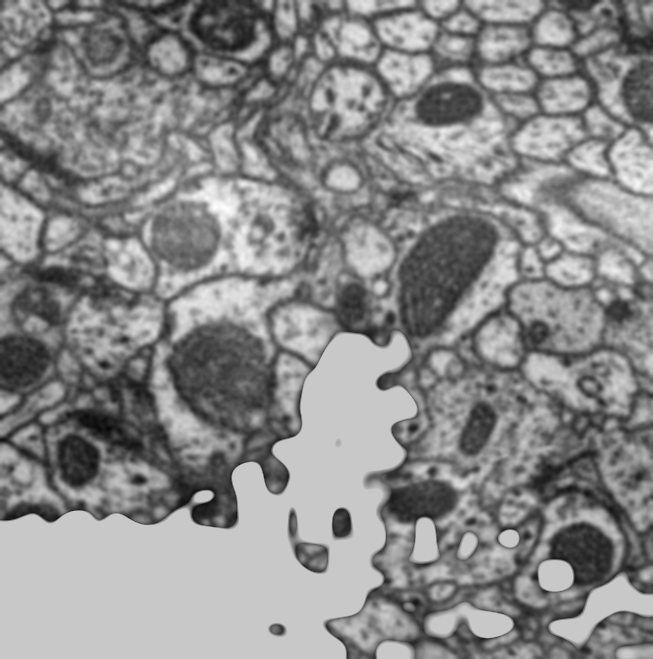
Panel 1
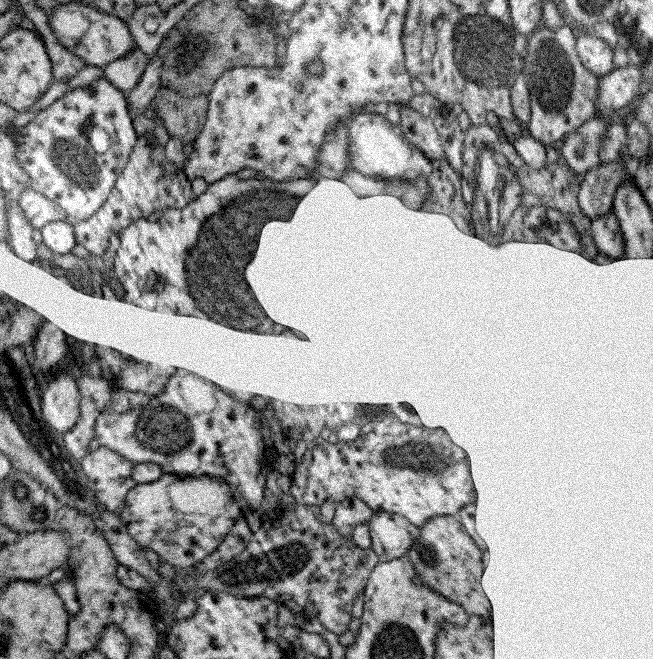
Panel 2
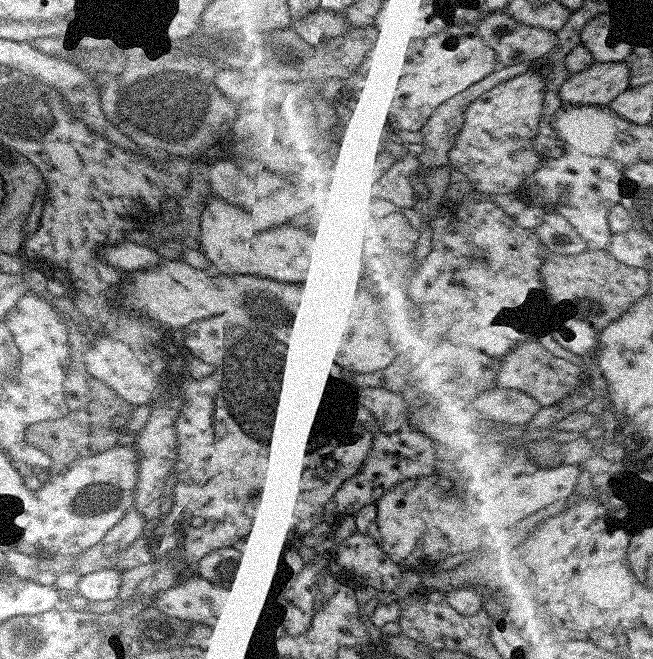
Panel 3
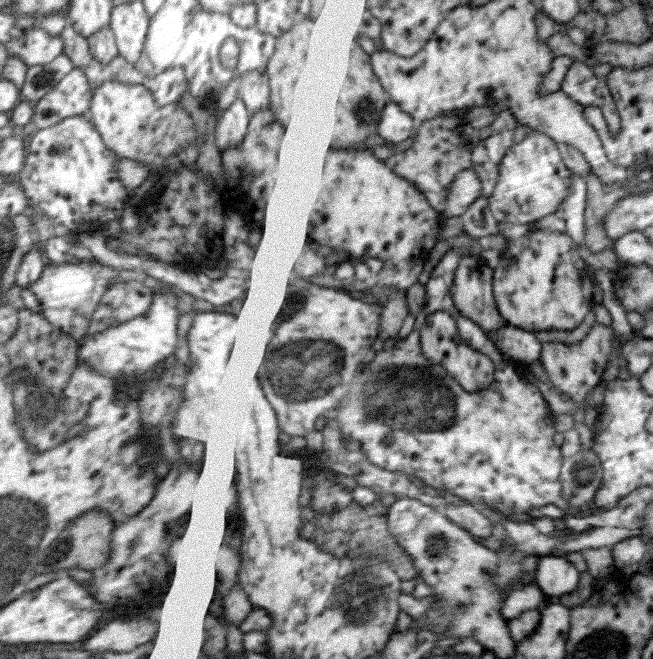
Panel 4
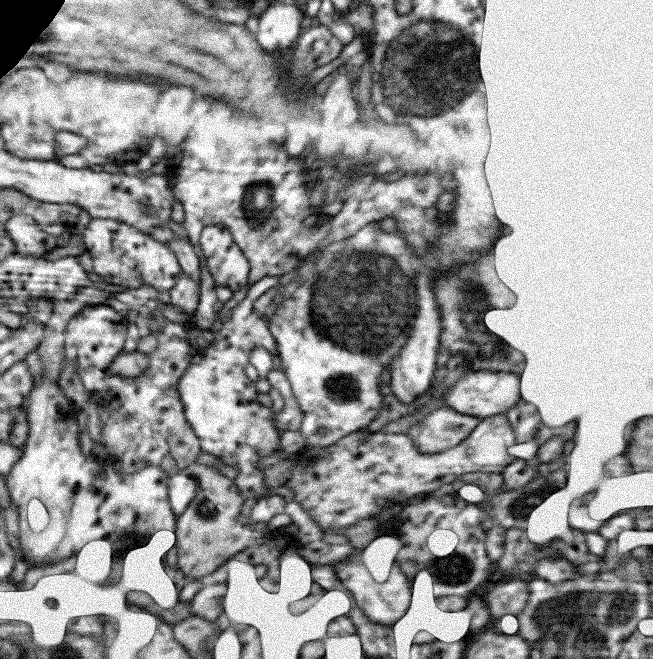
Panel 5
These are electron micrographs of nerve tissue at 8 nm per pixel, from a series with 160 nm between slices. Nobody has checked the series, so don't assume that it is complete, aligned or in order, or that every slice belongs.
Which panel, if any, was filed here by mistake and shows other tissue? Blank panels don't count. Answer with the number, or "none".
none

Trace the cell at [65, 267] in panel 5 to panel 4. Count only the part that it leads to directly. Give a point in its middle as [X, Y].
[637, 212]

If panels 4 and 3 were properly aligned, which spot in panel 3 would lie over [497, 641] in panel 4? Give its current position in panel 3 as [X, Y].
[16, 557]

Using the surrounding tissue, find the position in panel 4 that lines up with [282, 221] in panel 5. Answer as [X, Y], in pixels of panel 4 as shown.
[411, 413]

